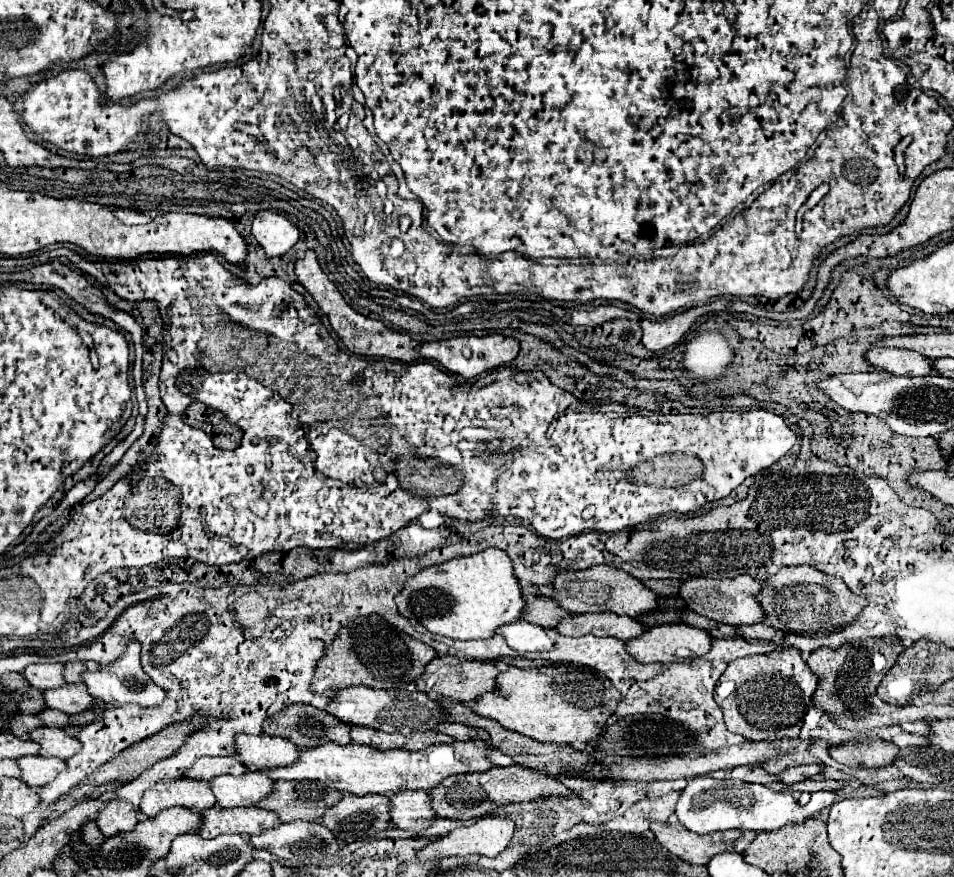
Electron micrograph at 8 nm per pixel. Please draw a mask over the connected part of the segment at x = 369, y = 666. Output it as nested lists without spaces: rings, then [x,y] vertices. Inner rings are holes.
[[[361,618],[341,628],[341,634],[329,646],[325,658],[317,664],[313,690],[317,694],[333,698],[335,692],[339,692],[341,688],[359,684],[375,690],[409,688],[419,676],[423,676],[423,670],[433,658],[437,658],[437,652],[431,646],[397,632],[391,624],[385,624],[383,620]]]

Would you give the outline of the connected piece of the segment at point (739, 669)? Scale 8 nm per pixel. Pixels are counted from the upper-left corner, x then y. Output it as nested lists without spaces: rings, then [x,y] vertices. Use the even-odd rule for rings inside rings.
[[[777,648],[773,654],[763,656],[747,656],[741,660],[735,660],[727,666],[727,670],[721,676],[721,688],[715,696],[715,702],[721,706],[727,730],[741,734],[747,740],[779,740],[779,738],[793,738],[799,736],[799,730],[803,726],[803,716],[811,708],[811,698],[817,688],[817,676],[809,670],[805,660],[801,658],[801,652],[797,648]]]

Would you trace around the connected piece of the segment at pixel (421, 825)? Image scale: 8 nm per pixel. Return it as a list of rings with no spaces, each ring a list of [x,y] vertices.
[[[425,790],[399,792],[391,796],[391,820],[397,828],[409,832],[427,830],[435,822],[433,808],[429,804],[431,794]]]

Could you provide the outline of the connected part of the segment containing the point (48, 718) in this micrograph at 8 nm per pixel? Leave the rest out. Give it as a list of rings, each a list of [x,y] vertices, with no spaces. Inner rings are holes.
[[[43,710],[39,714],[39,718],[43,720],[45,726],[55,726],[55,728],[67,728],[69,726],[69,716],[65,712],[57,712],[57,710]]]

